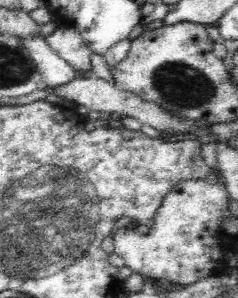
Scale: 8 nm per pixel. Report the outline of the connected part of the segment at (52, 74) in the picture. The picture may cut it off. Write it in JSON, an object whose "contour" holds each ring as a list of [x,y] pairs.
{"contour":[[[44,37],[22,38],[20,41],[28,48],[30,59],[36,63],[37,70],[47,85],[61,86],[70,83],[76,77],[74,68],[48,46]]]}

